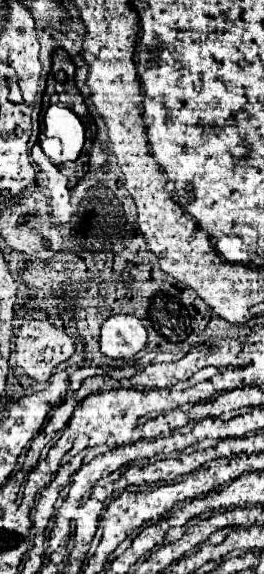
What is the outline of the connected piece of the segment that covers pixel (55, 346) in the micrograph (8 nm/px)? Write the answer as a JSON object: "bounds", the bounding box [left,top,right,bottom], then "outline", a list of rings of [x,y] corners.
{"bounds":[16,320,74,382],"outline":[[[30,320],[16,336],[16,364],[36,382],[46,382],[56,366],[74,354],[74,340],[48,324]]]}

